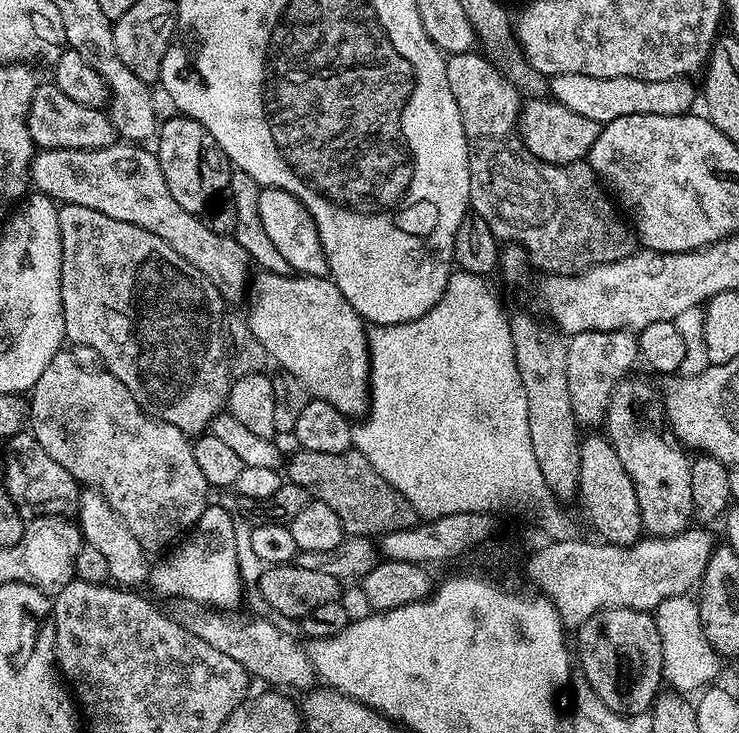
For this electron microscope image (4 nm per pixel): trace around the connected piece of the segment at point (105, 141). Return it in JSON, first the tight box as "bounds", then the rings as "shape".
{"bounds":[28,83,118,150],"shape":[[[41,83],[36,89],[28,111],[28,129],[37,149],[69,148],[70,150],[94,150],[117,143],[118,137],[107,111],[90,106],[78,106],[74,98],[66,98],[55,83]]]}

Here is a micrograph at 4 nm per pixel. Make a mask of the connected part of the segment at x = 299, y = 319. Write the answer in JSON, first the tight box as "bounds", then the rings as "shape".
{"bounds":[246,271,370,418],"shape":[[[261,271],[260,277],[250,284],[248,312],[246,319],[250,330],[254,330],[254,338],[262,342],[273,361],[280,363],[285,372],[294,374],[302,386],[306,386],[309,397],[330,402],[334,410],[343,416],[360,418],[367,413],[370,403],[370,354],[368,353],[368,328],[366,321],[342,298],[342,290],[328,276],[302,276],[299,274],[274,274]]]}

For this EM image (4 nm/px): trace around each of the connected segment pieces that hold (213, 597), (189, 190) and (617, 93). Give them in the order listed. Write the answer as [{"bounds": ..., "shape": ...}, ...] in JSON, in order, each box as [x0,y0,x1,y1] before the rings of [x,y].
[{"bounds":[147,502,242,610],"shape":[[[216,502],[209,503],[202,518],[198,518],[196,527],[164,554],[169,556],[161,555],[161,560],[151,565],[147,583],[152,584],[158,595],[173,596],[176,602],[190,600],[193,604],[217,610],[239,609],[242,585],[236,545],[237,521],[232,520],[233,513],[229,512]]]},{"bounds":[154,114,230,213],"shape":[[[172,114],[165,124],[163,121],[159,125],[155,144],[154,151],[160,159],[166,186],[170,194],[174,194],[174,202],[178,202],[182,210],[203,213],[210,201],[219,197],[223,188],[225,191],[229,187],[230,161],[218,146],[218,142],[214,142],[210,130],[206,130],[206,126],[196,120],[183,114]]]},{"bounds":[551,74,698,125],"shape":[[[558,74],[551,77],[551,99],[556,100],[566,110],[574,110],[574,114],[583,114],[586,118],[594,118],[600,125],[609,124],[614,118],[622,118],[626,114],[666,114],[679,116],[687,113],[692,99],[697,99],[698,92],[687,84],[687,79],[643,80],[642,78],[596,78],[590,74]]]}]

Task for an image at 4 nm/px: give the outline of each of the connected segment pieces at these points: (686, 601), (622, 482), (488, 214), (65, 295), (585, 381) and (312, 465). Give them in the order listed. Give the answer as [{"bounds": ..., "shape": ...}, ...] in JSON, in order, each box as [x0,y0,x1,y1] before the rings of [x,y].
[{"bounds":[654,594,722,694],"shape":[[[688,594],[666,598],[666,602],[654,609],[654,615],[658,638],[662,638],[662,662],[667,687],[681,694],[696,694],[715,685],[722,660],[712,649],[710,642],[706,642],[706,634],[700,621],[699,603]]]},{"bounds":[578,435,642,544],"shape":[[[585,435],[580,442],[580,483],[578,497],[588,520],[601,532],[610,544],[634,544],[642,536],[638,494],[634,494],[634,482],[622,466],[622,458],[614,450],[607,435]]]},{"bounds":[446,50,638,274],"shape":[[[476,50],[453,52],[446,59],[446,79],[450,82],[450,94],[454,94],[454,98],[458,102],[458,114],[462,114],[462,126],[466,130],[466,138],[468,139],[468,169],[470,170],[470,198],[468,203],[471,211],[487,222],[497,241],[521,244],[529,257],[535,263],[537,260],[545,268],[543,271],[548,274],[575,274],[583,272],[584,269],[592,268],[595,264],[609,264],[615,260],[626,258],[631,252],[637,251],[638,237],[635,231],[630,227],[629,221],[627,224],[623,220],[625,217],[618,211],[617,205],[613,201],[613,205],[608,201],[609,193],[606,191],[600,177],[597,176],[596,171],[590,165],[584,160],[579,160],[573,164],[551,164],[550,162],[542,162],[537,156],[530,154],[528,147],[520,141],[520,133],[518,131],[518,121],[522,107],[521,89],[517,88],[501,69],[499,72],[486,57],[479,56],[478,53],[479,51]]]},{"bounds":[58,204,230,438],"shape":[[[77,204],[59,205],[58,226],[60,227],[60,241],[62,242],[62,266],[60,267],[60,289],[62,290],[62,310],[64,311],[64,335],[72,344],[94,346],[98,350],[103,367],[111,372],[118,382],[126,386],[133,396],[143,398],[142,407],[145,412],[153,415],[162,422],[170,422],[170,426],[178,426],[185,436],[195,438],[211,425],[219,412],[225,411],[230,387],[230,373],[228,361],[224,354],[224,340],[220,336],[220,322],[226,315],[225,301],[220,291],[186,258],[182,258],[162,238],[150,234],[150,230],[142,230],[142,226],[134,226],[130,222],[118,222],[118,218],[110,218],[110,214],[102,214],[98,210],[90,210],[90,206]]]},{"bounds":[566,330,640,425],"shape":[[[590,330],[579,332],[567,341],[566,382],[570,382],[570,402],[574,406],[576,423],[603,425],[604,415],[608,412],[610,398],[616,385],[629,375],[632,363],[637,363],[640,348],[636,336],[628,330]]]},{"bounds":[286,448,418,538],"shape":[[[300,448],[289,460],[287,457],[286,468],[287,464],[287,479],[302,486],[311,499],[326,502],[326,506],[338,514],[338,522],[342,522],[349,537],[381,538],[392,531],[406,530],[418,524],[414,506],[410,506],[410,502],[406,502],[406,498],[398,494],[398,490],[394,490],[394,486],[390,486],[390,482],[386,482],[386,478],[382,478],[360,452],[318,454],[318,450]]]}]

